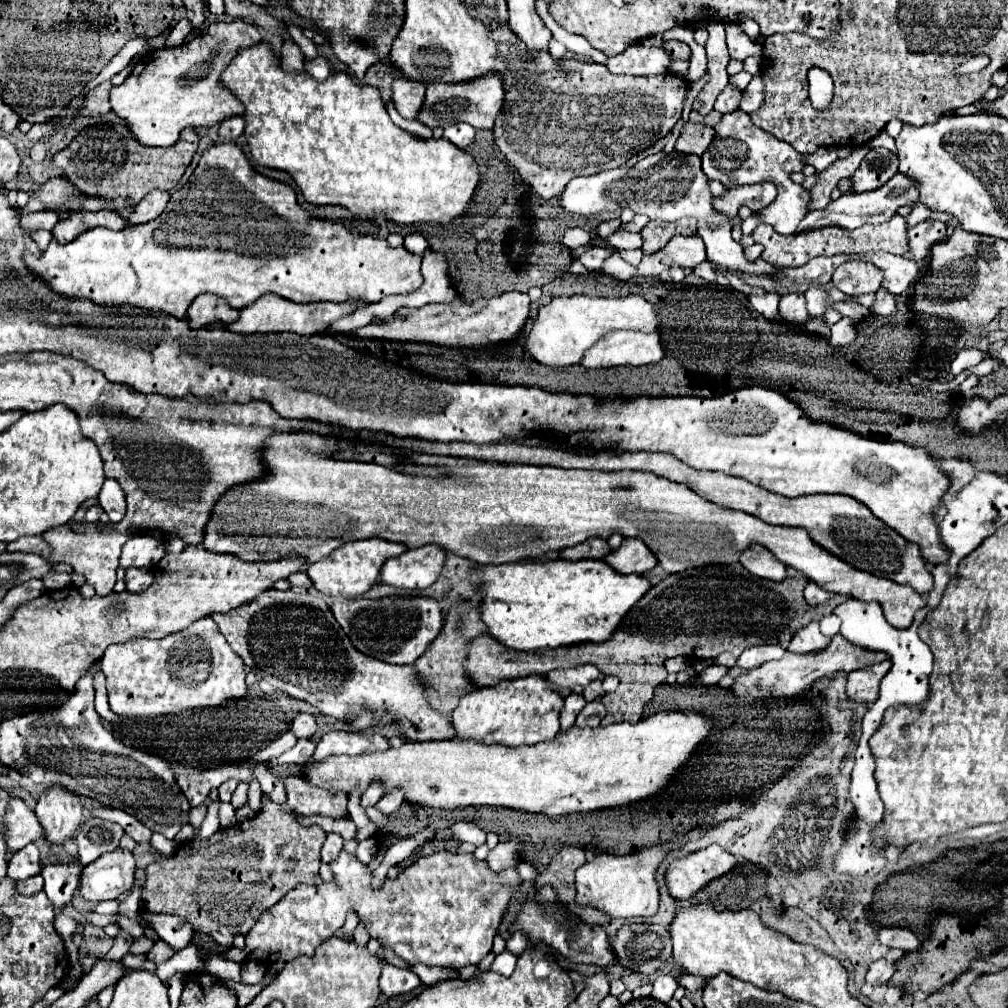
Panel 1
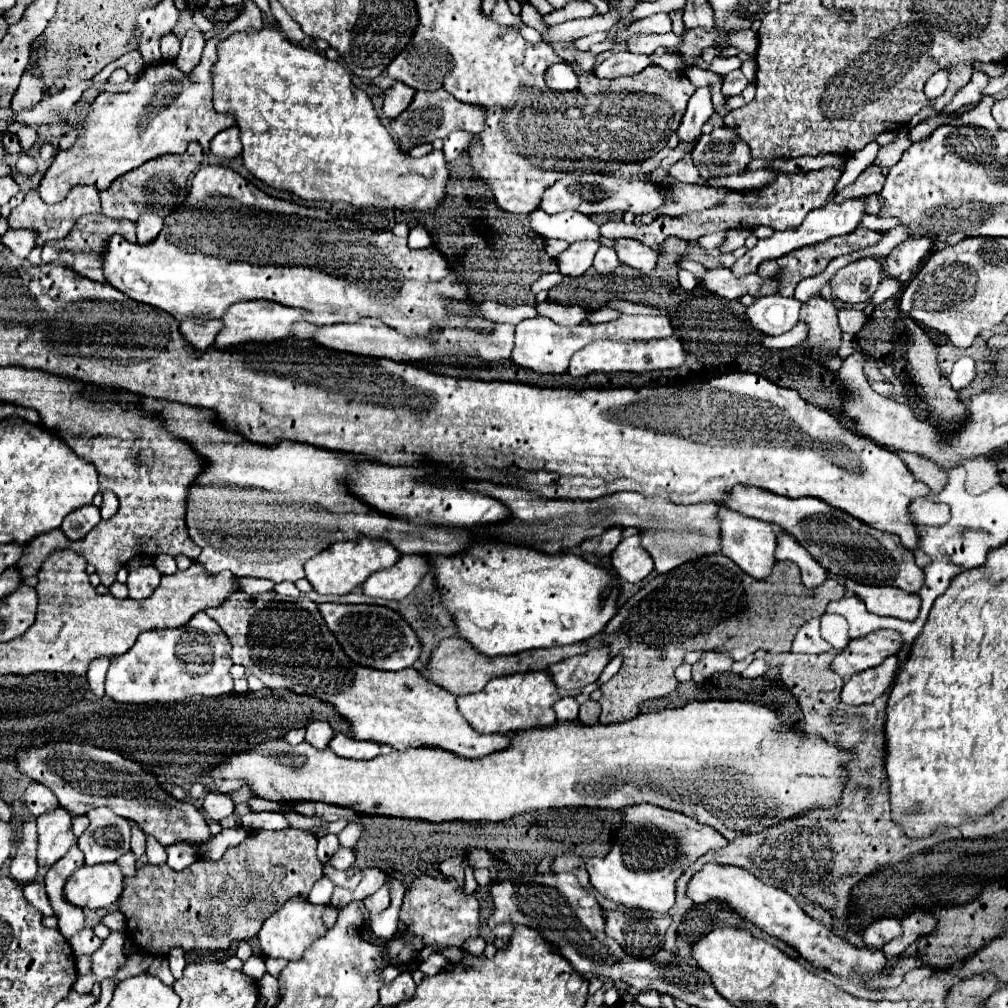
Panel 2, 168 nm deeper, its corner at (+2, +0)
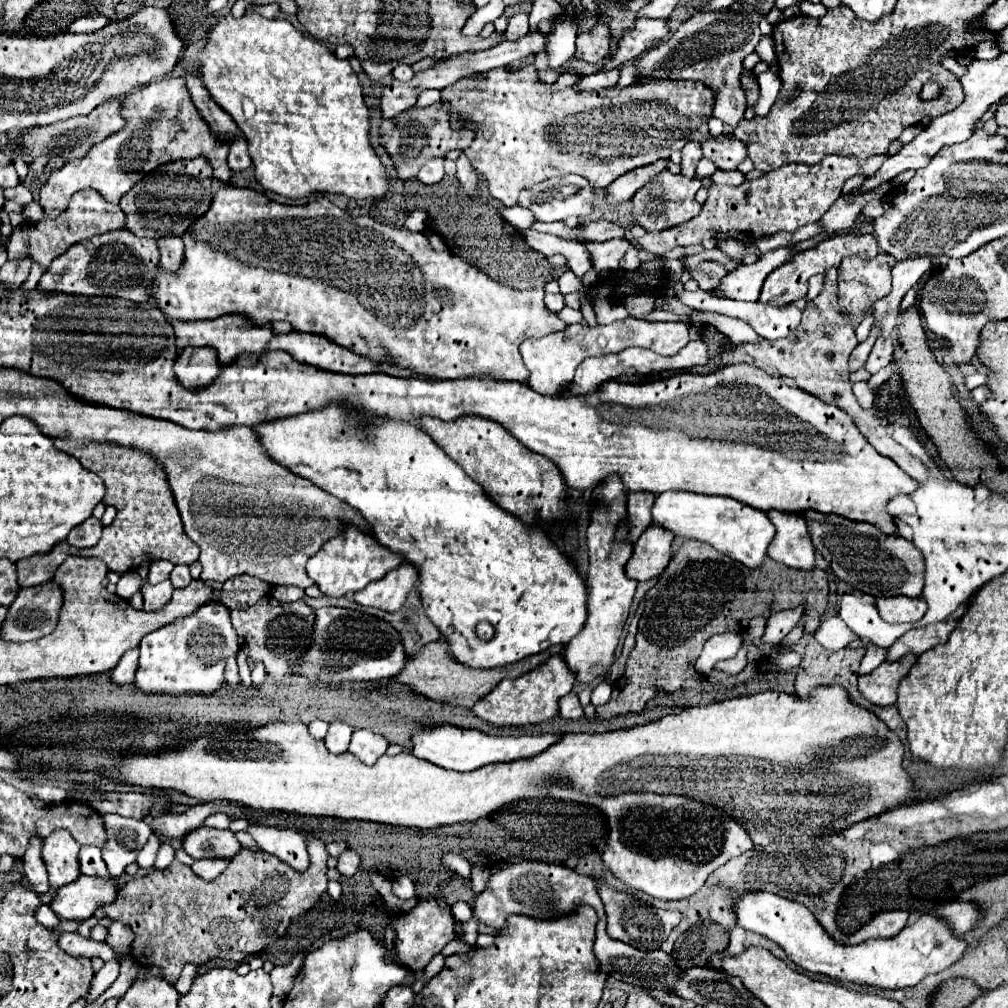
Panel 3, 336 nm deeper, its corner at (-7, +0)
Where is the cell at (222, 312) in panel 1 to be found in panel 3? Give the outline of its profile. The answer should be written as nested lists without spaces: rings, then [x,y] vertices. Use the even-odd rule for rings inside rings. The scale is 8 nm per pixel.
[[[186,348],[174,364],[176,380],[184,388],[204,388],[220,374],[220,364],[212,348]]]

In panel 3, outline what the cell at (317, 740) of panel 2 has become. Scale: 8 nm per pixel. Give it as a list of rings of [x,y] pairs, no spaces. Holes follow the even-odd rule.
[[[334,722],[334,724],[330,724],[330,730],[328,730],[326,738],[324,738],[328,750],[330,750],[332,754],[344,754],[344,752],[348,750],[352,732],[354,732],[354,728],[348,726],[348,724],[344,724],[344,722]]]

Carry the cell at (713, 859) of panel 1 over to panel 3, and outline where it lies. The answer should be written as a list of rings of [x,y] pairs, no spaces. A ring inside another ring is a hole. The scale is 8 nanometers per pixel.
[[[746,892],[740,896],[740,900],[736,902],[734,906],[736,910],[736,920],[738,920],[738,926],[742,926],[744,930],[750,930],[750,932],[756,932],[756,934],[762,934],[766,936],[768,940],[776,942],[784,952],[786,956],[798,964],[800,968],[808,970],[808,972],[820,972],[820,974],[826,974],[826,976],[832,976],[832,978],[838,978],[838,980],[844,980],[844,982],[860,982],[860,984],[868,984],[868,986],[874,986],[874,988],[880,988],[880,990],[896,990],[896,988],[908,988],[908,986],[916,986],[924,976],[928,974],[936,974],[936,972],[942,972],[946,970],[948,966],[956,964],[956,960],[960,960],[960,956],[964,954],[966,950],[966,942],[962,940],[962,936],[958,936],[956,932],[952,934],[952,928],[946,924],[946,920],[934,916],[934,914],[922,914],[916,922],[908,924],[904,930],[898,932],[898,936],[894,938],[884,938],[884,940],[866,940],[862,944],[856,944],[856,946],[842,946],[838,942],[834,942],[828,932],[818,924],[818,920],[814,918],[814,914],[804,906],[804,904],[798,904],[798,902],[792,902],[792,900],[786,900],[786,898],[780,898],[776,894],[770,894],[770,892]]]

